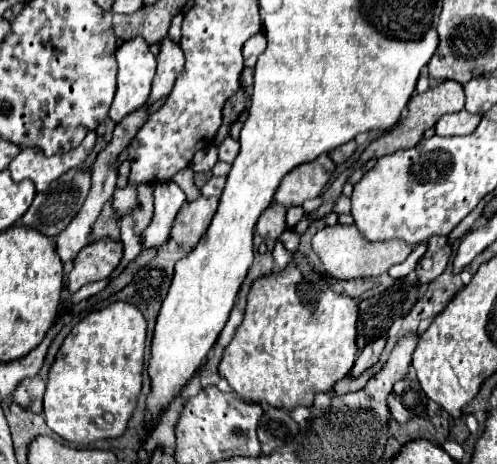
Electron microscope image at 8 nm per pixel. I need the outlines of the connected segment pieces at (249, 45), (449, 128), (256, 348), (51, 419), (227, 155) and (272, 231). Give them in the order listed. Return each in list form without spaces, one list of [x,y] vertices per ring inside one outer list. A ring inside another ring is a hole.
[[[258,32],[256,36],[248,38],[244,44],[244,66],[254,68],[258,56],[266,50],[266,36],[262,32]]]
[[[460,110],[454,114],[444,114],[436,122],[434,130],[438,136],[466,136],[466,134],[474,132],[478,120],[480,120],[480,116],[468,114],[466,110]]]
[[[292,252],[292,264],[252,282],[244,320],[226,346],[218,372],[246,402],[286,410],[310,406],[316,394],[332,390],[352,370],[358,352],[356,320],[358,304],[320,282],[308,258]]]
[[[114,302],[82,318],[64,338],[50,366],[44,394],[46,424],[74,444],[122,436],[142,390],[144,344],[146,320],[128,302]]]
[[[228,136],[228,138],[218,146],[218,158],[220,158],[222,162],[232,164],[232,158],[236,158],[236,152],[238,152],[238,150],[240,150],[238,142]]]
[[[276,204],[268,206],[268,210],[264,210],[256,222],[256,232],[262,238],[278,240],[280,234],[284,232],[284,214],[286,214],[284,206],[276,206]]]

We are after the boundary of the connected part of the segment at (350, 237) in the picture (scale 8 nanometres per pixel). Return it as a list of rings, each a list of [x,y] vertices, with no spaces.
[[[326,226],[318,230],[312,238],[312,248],[320,256],[324,268],[338,280],[352,280],[352,278],[370,278],[380,276],[388,272],[390,266],[400,264],[408,258],[412,252],[412,246],[400,240],[388,240],[388,242],[370,242],[364,236],[360,236],[356,226]]]

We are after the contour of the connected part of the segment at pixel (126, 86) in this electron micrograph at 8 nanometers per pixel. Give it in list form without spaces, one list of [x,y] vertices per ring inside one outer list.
[[[144,38],[126,40],[118,52],[118,90],[110,106],[110,118],[118,124],[130,112],[142,108],[148,100],[152,78],[156,74],[156,58]]]

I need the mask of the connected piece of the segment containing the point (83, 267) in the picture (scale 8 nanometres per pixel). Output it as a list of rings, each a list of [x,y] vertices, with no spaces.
[[[110,238],[90,242],[74,258],[74,270],[68,274],[68,292],[76,292],[88,282],[108,278],[122,260],[122,242]]]

